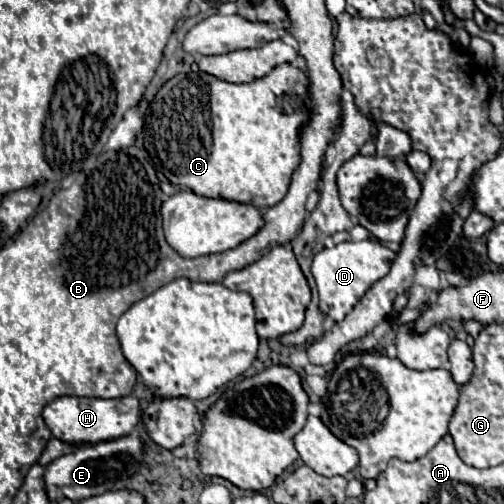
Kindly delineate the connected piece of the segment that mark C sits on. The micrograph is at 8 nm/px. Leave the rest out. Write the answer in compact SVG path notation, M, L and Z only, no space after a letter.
M281 64L273 68L271 74L249 84L231 84L205 72L175 74L149 102L149 108L143 116L143 140L147 140L147 150L149 144L155 148L161 170L171 184L189 188L207 198L253 204L259 210L275 206L287 194L291 174L301 162L299 128L307 120L311 108L307 84L307 74L291 64Z

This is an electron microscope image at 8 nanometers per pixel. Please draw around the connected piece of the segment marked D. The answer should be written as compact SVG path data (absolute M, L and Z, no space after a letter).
M377 240L363 242L341 242L333 248L323 248L315 254L311 272L319 290L319 308L333 320L343 320L353 306L363 298L363 294L387 274L391 262L397 258L397 252L381 246Z

